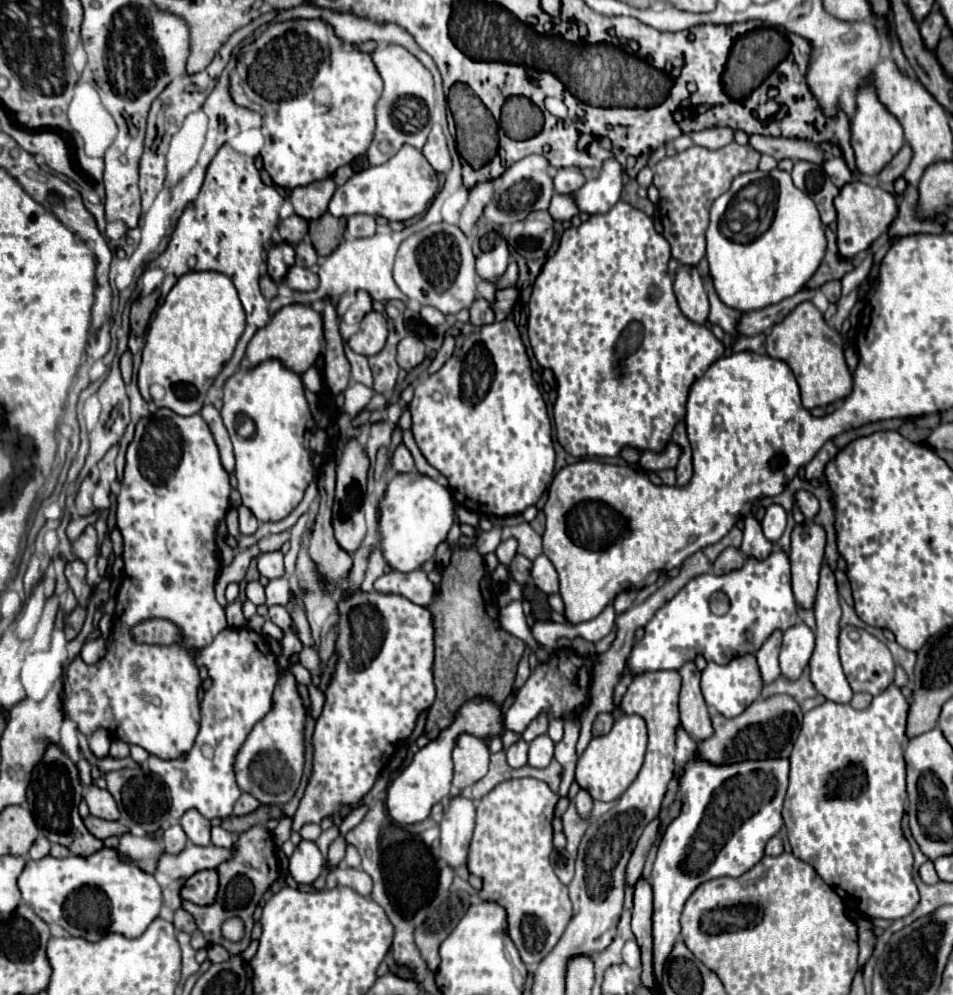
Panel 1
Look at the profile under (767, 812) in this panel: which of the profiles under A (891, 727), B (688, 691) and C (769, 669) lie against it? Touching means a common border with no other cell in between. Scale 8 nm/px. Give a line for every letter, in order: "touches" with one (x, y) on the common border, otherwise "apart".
A: touches (786, 793)
B: touches (688, 733)
C: apart

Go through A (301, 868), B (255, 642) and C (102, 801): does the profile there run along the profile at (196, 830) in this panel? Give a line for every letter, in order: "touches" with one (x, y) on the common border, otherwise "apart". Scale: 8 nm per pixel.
A: apart
B: touches (196, 810)
C: apart

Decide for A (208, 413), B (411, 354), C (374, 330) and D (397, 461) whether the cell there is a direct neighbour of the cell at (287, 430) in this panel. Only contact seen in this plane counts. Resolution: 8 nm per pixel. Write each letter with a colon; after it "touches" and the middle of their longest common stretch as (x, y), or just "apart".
A: touches (230, 440)
B: apart
C: apart
D: apart

